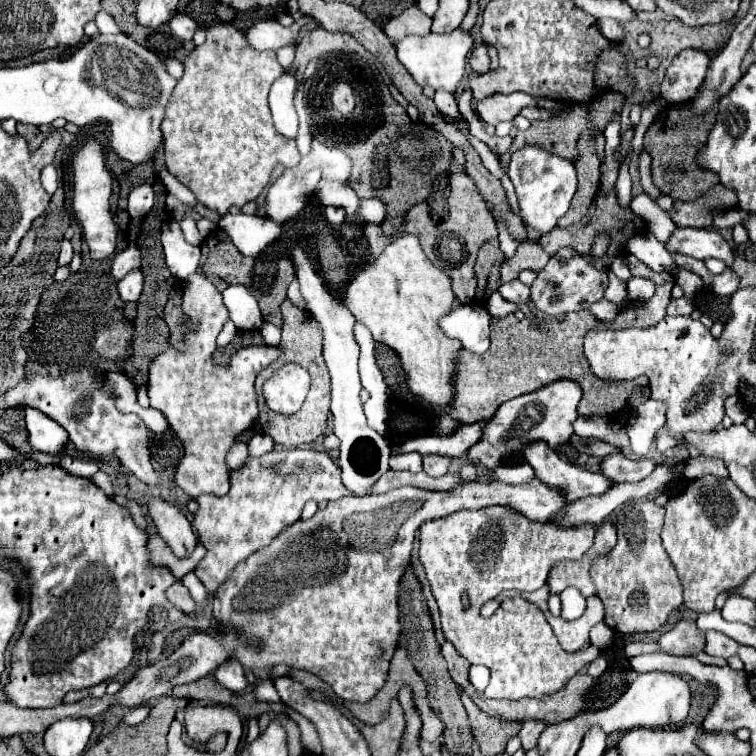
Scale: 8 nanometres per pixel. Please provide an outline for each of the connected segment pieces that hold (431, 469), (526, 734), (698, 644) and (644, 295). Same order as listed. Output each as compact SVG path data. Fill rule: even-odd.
M426 455L424 457L424 471L430 477L441 477L446 473L446 467L450 465L448 457L440 457L440 455Z
M526 721L524 729L520 729L520 733L518 733L522 739L522 747L524 749L536 747L536 743L538 743L538 739L546 727L548 727L548 723L544 723L544 721Z
M690 619L678 621L670 631L666 631L660 639L660 649L668 655L690 655L690 651L702 651L704 633L696 629L696 623Z
M632 277L628 281L628 293L630 293L632 301L646 301L654 295L654 283L650 279Z

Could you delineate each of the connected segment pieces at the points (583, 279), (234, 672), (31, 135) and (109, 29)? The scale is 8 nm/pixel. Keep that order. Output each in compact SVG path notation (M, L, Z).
M566 247L560 249L556 255L550 257L548 265L538 273L530 287L530 299L534 307L550 317L560 317L572 311L584 311L592 303L600 301L604 297L604 291L608 287L608 275L606 271L598 269L592 261L584 259L578 251Z
M228 661L228 663L220 665L220 667L216 669L216 679L218 679L224 687L228 687L228 689L232 689L232 691L238 691L238 693L248 687L248 681L246 681L246 677L244 677L244 669L242 669L236 661Z
M17 122L16 129L17 132L26 139L30 151L36 151L46 138L46 134L41 134L43 132L33 125Z
M100 11L100 13L96 15L96 25L98 25L100 33L120 33L118 23L116 23L106 11Z

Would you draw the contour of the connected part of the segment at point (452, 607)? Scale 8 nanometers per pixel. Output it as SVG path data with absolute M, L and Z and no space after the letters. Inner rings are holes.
M484 507L478 511L456 511L452 515L426 521L420 527L420 561L426 573L426 579L432 587L432 595L440 607L442 633L444 639L450 641L458 655L462 655L468 663L482 663L490 669L490 683L484 689L488 699L522 699L522 697L540 697L552 691L558 691L564 681L574 677L586 665L590 665L598 657L598 647L590 645L582 651L574 651L574 655L564 655L558 645L554 633L544 617L544 613L522 597L504 599L492 617L480 617L480 607L502 593L504 589L514 591L536 591L546 583L548 571L552 563L558 561L578 561L594 543L594 527L580 525L576 529L560 529L548 523L536 523L528 517L520 515L510 507ZM462 595L468 597L468 607L462 603Z

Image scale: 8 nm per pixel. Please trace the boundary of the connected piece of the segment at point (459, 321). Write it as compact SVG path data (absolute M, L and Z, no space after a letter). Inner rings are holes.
M458 305L448 317L440 319L440 327L444 333L460 339L464 349L482 355L490 345L490 319L492 315L486 307Z

